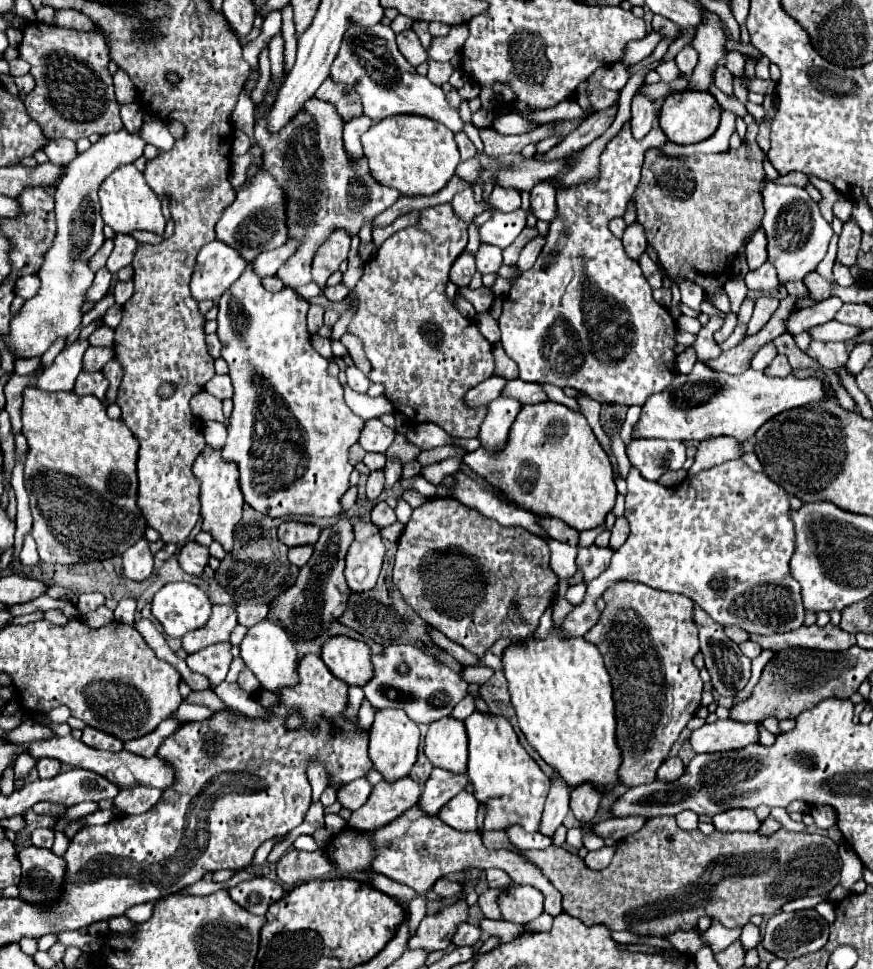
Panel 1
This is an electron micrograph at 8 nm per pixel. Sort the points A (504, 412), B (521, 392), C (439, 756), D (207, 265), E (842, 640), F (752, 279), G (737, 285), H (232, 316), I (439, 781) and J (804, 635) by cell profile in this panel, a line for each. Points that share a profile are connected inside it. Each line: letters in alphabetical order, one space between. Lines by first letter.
A
B
C
D
E J
F
G
H
I

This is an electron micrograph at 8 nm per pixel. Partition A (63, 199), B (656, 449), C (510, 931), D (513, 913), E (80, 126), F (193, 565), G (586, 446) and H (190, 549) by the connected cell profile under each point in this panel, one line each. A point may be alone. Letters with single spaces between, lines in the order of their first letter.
A
B
C
D
E
F H
G

